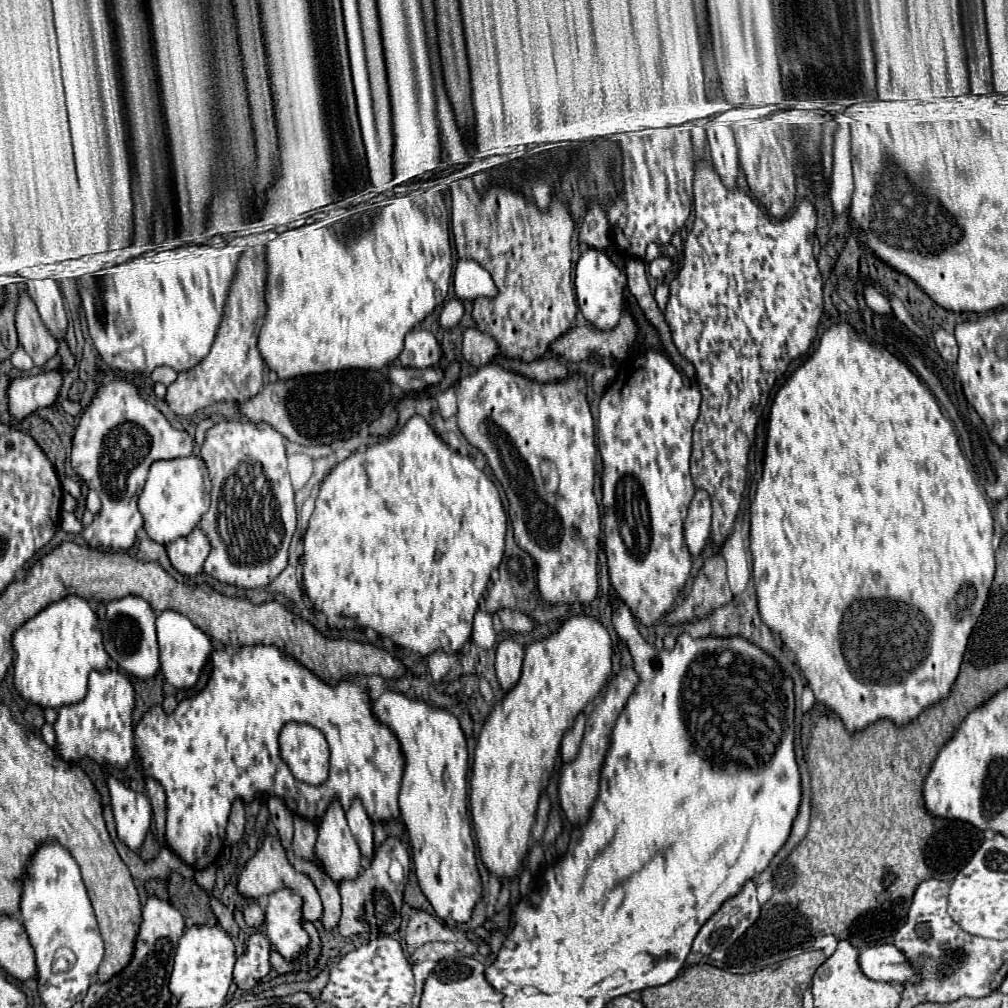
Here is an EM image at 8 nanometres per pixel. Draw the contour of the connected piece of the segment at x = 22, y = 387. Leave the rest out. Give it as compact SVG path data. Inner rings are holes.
M61 367L53 371L43 371L35 377L25 375L19 379L11 379L9 385L11 415L23 419L37 409L51 407L61 391L63 379L65 379L65 371Z

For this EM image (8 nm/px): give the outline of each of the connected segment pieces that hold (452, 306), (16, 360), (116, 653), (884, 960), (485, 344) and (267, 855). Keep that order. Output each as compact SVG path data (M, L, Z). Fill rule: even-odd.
M451 299L451 301L445 305L443 313L441 313L441 325L443 325L445 329L455 327L455 325L459 323L459 319L463 317L463 313L465 313L465 305L463 305L459 299Z
M19 345L17 351L11 355L11 363L13 363L13 367L19 369L19 371L31 371L31 369L33 369L33 359L25 353L25 349L23 349L21 345Z
M123 597L109 601L105 619L101 621L101 629L111 661L117 663L121 669L139 679L149 679L159 671L155 613L151 611L147 601L143 601L141 597Z
M877 945L863 949L859 955L859 965L863 973L873 981L885 983L919 983L921 975L905 959L903 951L895 945Z
M465 329L463 331L463 357L473 367L485 367L499 353L501 353L499 345L491 335L487 335L479 329Z
M269 835L269 837L265 837L261 849L245 863L245 867L243 867L243 871L241 871L239 879L237 879L237 891L239 891L243 897L247 897L247 899L261 899L261 897L271 895L271 893L275 893L275 891L279 891L279 889L283 889L283 887L295 891L295 893L301 897L301 901L303 901L301 917L303 917L303 919L307 919L307 921L317 921L317 919L319 919L319 915L323 913L323 905L321 905L319 893L315 891L315 885L311 883L311 879L307 879L307 875L297 873L297 871L289 865L279 837L271 837L271 835Z

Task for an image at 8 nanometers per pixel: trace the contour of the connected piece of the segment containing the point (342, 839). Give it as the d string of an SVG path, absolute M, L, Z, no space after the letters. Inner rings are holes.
M337 799L331 801L318 827L315 855L333 881L355 879L361 869L361 853L355 843L345 811Z

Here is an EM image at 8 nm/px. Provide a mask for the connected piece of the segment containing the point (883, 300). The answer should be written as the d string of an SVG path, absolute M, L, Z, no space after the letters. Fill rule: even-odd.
M865 287L865 293L863 293L863 297L865 297L865 301L867 301L867 305L875 311L875 313L879 313L879 315L893 315L893 309L891 309L891 305L889 305L889 301L887 301L887 297L885 295L881 295L875 287Z

